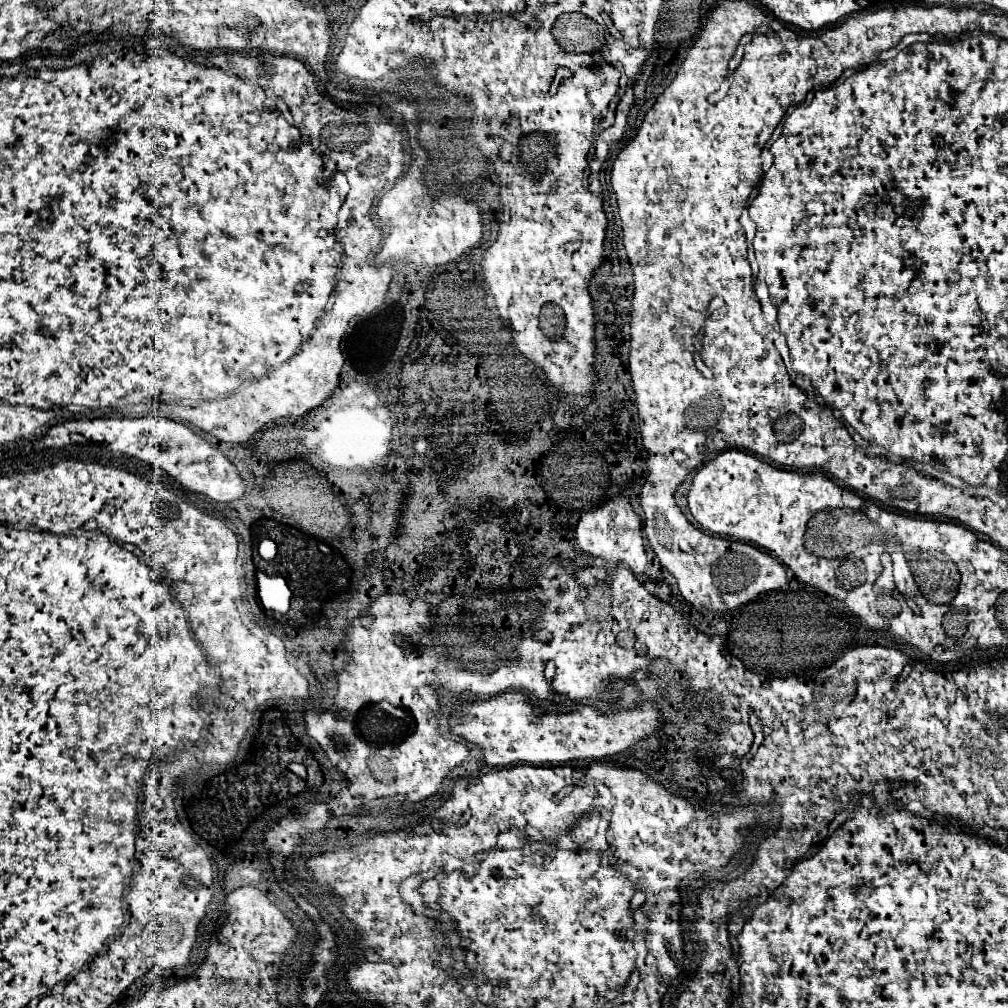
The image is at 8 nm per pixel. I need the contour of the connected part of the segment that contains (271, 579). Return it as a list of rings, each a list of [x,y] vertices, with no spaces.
[[[257,573],[257,595],[265,609],[287,613],[291,607],[291,589],[279,575]]]

